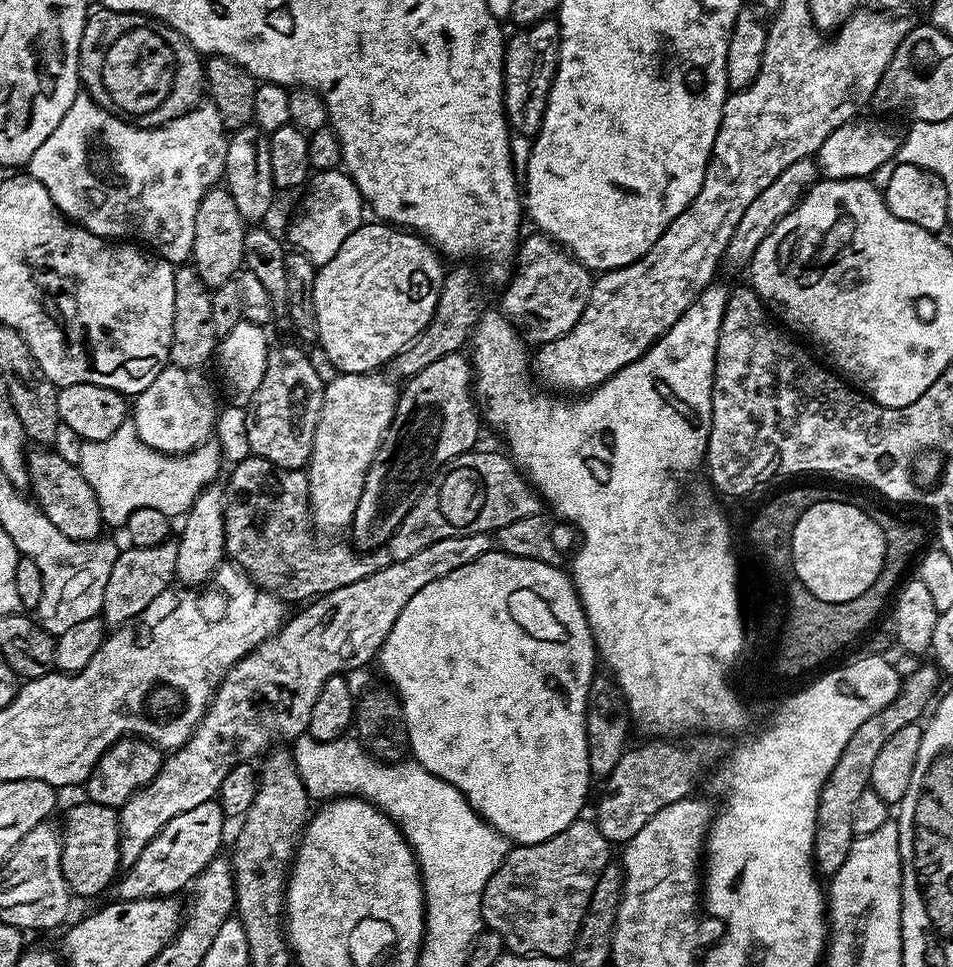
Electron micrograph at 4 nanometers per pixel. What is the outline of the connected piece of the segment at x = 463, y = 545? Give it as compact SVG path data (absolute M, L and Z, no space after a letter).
M487 532L442 538L442 542L426 546L426 550L418 550L414 558L406 558L406 562L394 562L358 582L350 582L350 586L317 596L315 600L305 603L297 616L289 615L273 636L263 640L224 675L224 681L216 688L191 738L182 747L169 751L156 777L118 809L121 865L138 862L138 854L146 850L148 843L164 829L170 818L178 818L178 814L194 810L194 806L202 806L202 802L216 800L222 778L226 778L234 766L255 761L255 756L263 757L273 746L283 745L280 744L283 740L295 742L305 735L310 726L314 702L318 702L318 694L322 694L322 686L328 679L347 673L347 668L360 668L371 660L373 663L379 657L380 647L386 642L394 622L398 622L398 614L402 614L406 602L410 602L410 598L414 598L422 586L430 586L430 582L446 578L450 570L458 570L458 566L466 566L482 558L482 554L493 551L493 548L493 537Z

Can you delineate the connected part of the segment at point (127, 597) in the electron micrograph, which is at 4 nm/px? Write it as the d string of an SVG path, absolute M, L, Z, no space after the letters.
M165 542L149 548L131 546L117 551L114 570L110 570L110 579L106 581L106 594L102 619L105 625L119 626L135 621L162 594L162 590L173 587L176 580L176 559L178 550L175 543Z

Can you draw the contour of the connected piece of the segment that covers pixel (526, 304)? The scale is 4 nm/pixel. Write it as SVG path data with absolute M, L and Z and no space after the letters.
M543 234L535 235L525 235L520 241L514 257L516 273L504 292L502 312L522 329L533 345L539 346L562 338L562 334L569 332L574 322L582 318L582 310L586 310L586 302L590 302L594 276L556 241Z

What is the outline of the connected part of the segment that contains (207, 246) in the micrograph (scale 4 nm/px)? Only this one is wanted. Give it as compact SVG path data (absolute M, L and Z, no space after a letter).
M217 186L208 191L198 210L191 263L209 289L215 290L241 271L245 231L246 222L242 214L238 214L238 206L234 206L234 198L227 187Z

